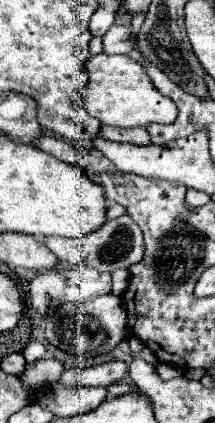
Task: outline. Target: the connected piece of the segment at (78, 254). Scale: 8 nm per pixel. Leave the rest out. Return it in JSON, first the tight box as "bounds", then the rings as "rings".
{"bounds":[45,215,145,273],"rings":[[[129,215],[105,221],[105,225],[101,229],[97,229],[95,233],[89,233],[85,237],[79,237],[79,239],[47,237],[45,245],[59,257],[59,261],[67,261],[71,265],[95,267],[97,271],[109,271],[109,273],[115,269],[129,269],[133,263],[139,263],[143,259],[143,251],[145,251],[141,229]]]}

